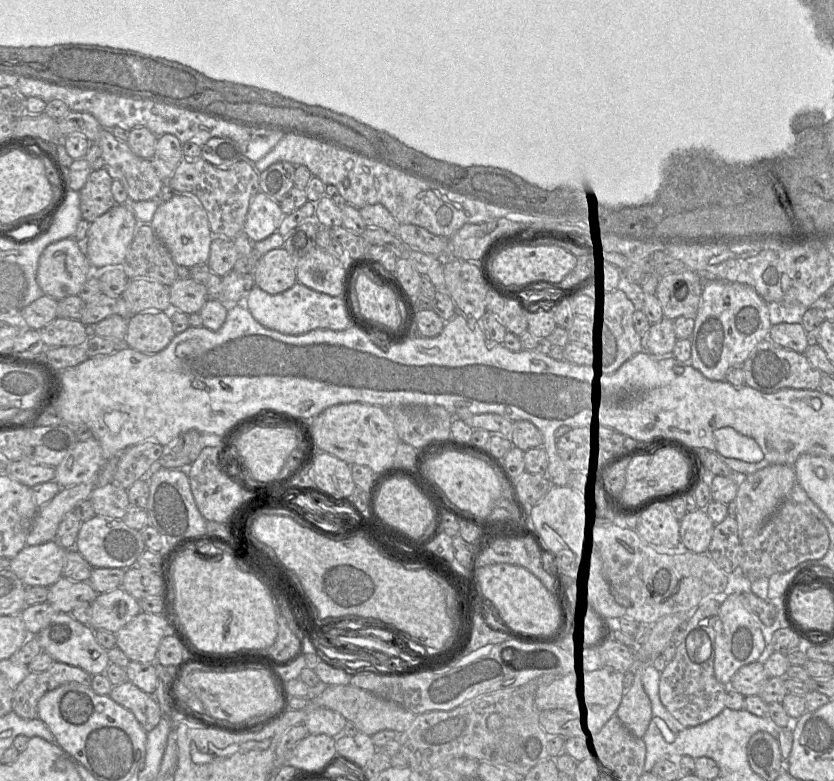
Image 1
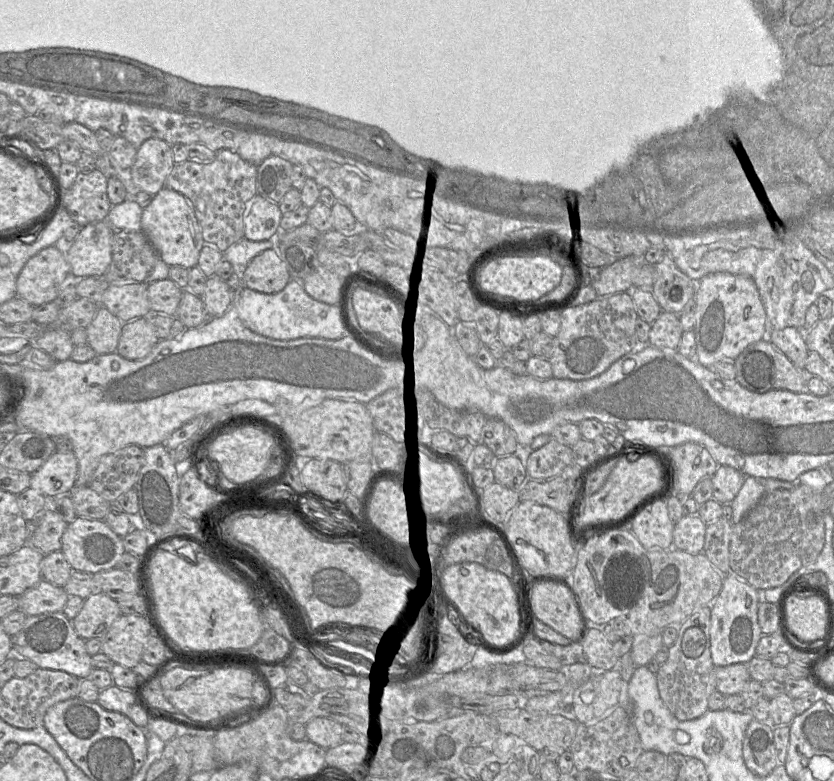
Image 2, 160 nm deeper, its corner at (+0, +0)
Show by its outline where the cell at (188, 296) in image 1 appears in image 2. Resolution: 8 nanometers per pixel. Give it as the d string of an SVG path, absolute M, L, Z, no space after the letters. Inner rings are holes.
M168 278L148 284L148 299L151 313L175 317L182 290Z

